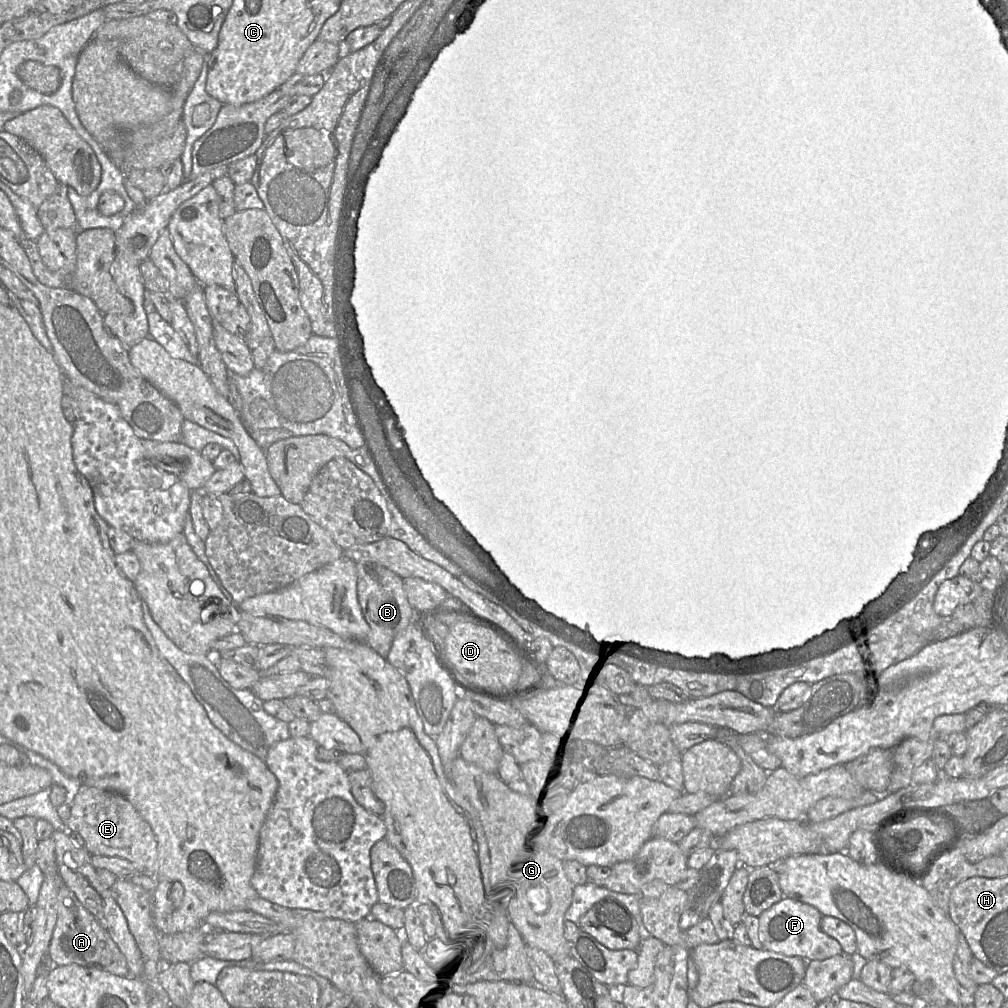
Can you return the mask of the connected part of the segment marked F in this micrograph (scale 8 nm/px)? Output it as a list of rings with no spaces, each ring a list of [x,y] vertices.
[[[783,897],[759,916],[759,935],[763,949],[807,961],[825,960],[843,953],[839,943],[821,929],[821,912],[810,905]]]

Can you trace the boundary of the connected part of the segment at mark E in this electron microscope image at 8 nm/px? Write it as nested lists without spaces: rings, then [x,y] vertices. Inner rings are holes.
[[[81,785],[71,804],[71,814],[65,824],[68,832],[78,832],[91,855],[117,856],[132,862],[140,874],[154,877],[158,866],[156,837],[148,822],[121,794]]]

